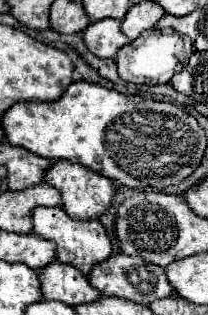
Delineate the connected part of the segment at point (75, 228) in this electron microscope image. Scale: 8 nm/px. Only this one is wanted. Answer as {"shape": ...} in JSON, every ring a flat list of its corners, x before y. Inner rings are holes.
{"shape":[[37,206,31,218,33,218,33,234,57,244,57,260,79,268,85,276,91,272,95,264,111,256,111,240,99,220,73,220,67,216,63,206,53,206,53,208]]}

